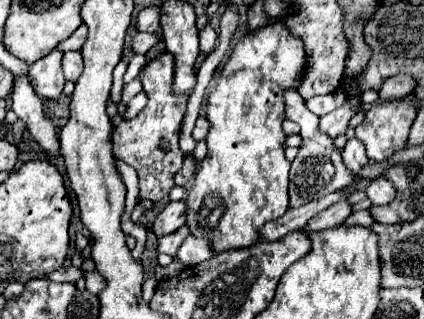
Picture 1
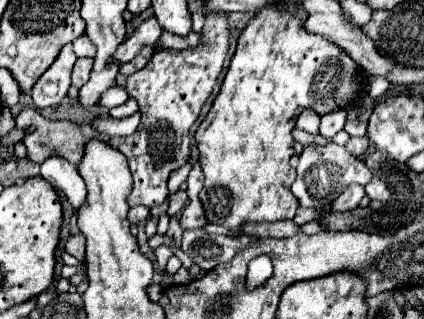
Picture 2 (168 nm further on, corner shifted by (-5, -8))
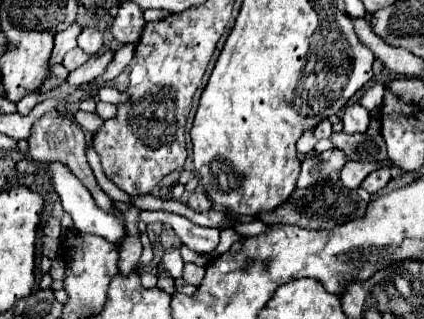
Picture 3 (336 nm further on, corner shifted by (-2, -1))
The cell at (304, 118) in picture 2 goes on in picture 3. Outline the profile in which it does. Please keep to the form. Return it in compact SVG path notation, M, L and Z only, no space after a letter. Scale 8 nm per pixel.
M306 131L300 139L298 139L298 153L302 153L302 155L308 155L310 151L314 151L314 147L316 147L316 137L314 137L314 133L312 131Z

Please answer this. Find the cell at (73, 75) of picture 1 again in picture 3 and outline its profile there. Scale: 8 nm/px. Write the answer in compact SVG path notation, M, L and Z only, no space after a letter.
M76 47L76 49L72 49L70 53L66 53L66 57L64 57L64 67L68 69L68 71L72 71L72 69L78 69L80 65L84 65L86 61L90 59L90 55L86 55L80 47Z

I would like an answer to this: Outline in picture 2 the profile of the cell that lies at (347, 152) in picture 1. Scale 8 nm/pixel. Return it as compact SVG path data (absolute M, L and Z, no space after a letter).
M363 136L363 138L351 138L349 142L347 142L347 150L353 154L353 156L361 156L365 150L367 150L367 146L369 146L369 140Z

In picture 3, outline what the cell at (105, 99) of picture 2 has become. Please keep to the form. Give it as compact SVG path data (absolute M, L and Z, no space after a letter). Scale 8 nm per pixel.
M102 87L96 95L98 101L106 101L106 103L112 103L112 105L118 105L122 101L128 101L128 95L126 93L120 93L118 89L114 87Z

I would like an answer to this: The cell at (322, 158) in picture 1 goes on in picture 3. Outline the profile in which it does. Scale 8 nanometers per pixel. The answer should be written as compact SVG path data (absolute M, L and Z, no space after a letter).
M338 149L324 151L316 159L304 159L302 161L302 171L300 171L300 177L298 177L298 187L304 189L312 183L326 181L328 175L340 173L344 163L346 163L346 155Z

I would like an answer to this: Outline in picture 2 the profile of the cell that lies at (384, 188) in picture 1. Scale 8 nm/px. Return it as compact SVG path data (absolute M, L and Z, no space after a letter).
M373 178L373 180L365 186L365 192L367 192L367 196L369 196L371 200L379 200L379 202L387 202L387 200L391 198L389 188L387 188L381 180L377 180L377 178Z

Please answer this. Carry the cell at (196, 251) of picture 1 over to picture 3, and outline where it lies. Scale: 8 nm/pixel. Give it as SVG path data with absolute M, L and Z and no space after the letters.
M140 211L140 221L144 221L144 223L162 221L164 225L170 225L176 231L176 235L182 239L182 243L198 253L212 253L216 249L216 245L220 243L218 229L194 225L182 215L164 213L164 211Z

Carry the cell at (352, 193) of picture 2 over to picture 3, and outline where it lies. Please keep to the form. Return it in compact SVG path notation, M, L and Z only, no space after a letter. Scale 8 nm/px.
M350 161L342 167L340 171L340 179L344 183L346 189L358 189L360 183L364 181L364 177L372 171L376 171L380 167L380 163L358 163L358 161Z

